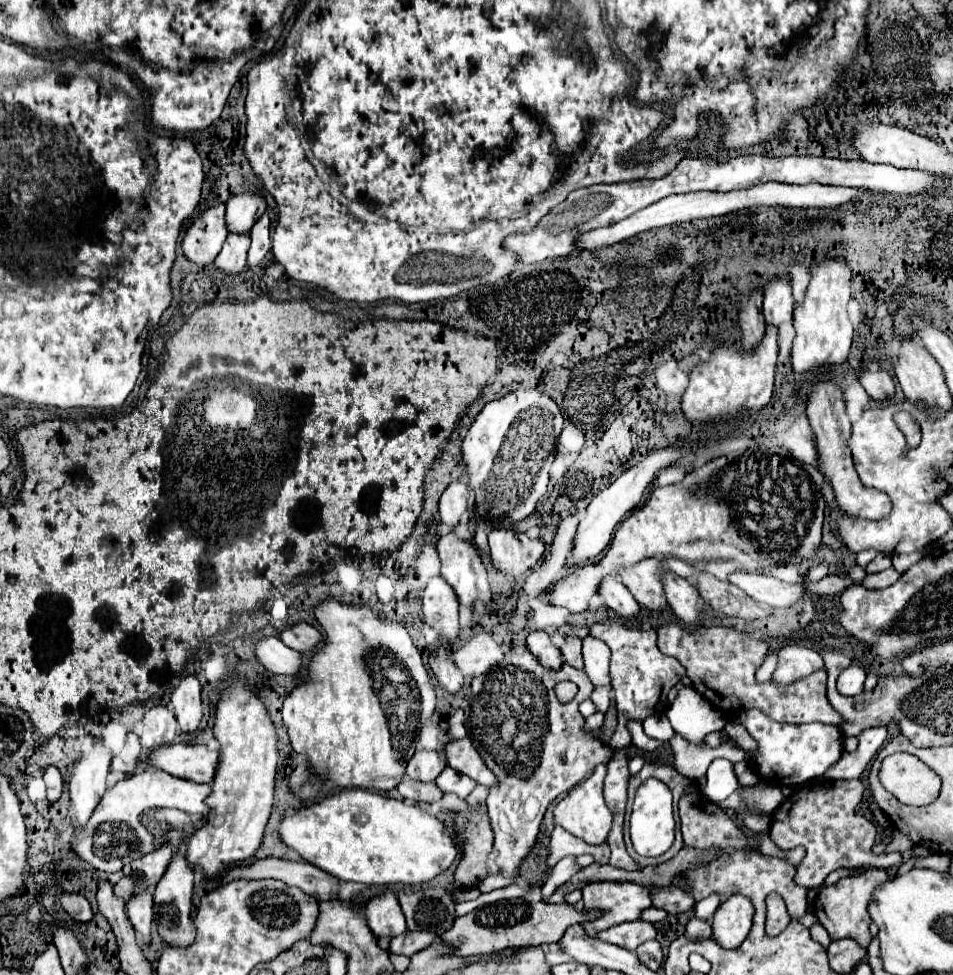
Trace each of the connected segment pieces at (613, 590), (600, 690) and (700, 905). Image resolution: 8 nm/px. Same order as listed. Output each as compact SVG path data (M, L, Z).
M611 574L609 578L603 578L597 594L601 596L601 600L603 600L603 604L607 608L615 610L623 618L631 618L631 616L635 616L639 612L637 600L623 586L623 582L621 582L621 578L617 574Z
M604 686L604 687L594 687L593 692L591 694L590 699L596 706L596 712L605 713L610 704L610 693L612 687Z
M713 894L713 896L697 902L697 904L695 904L695 916L697 916L697 918L703 918L703 920L711 920L711 918L713 918L713 912L715 912L717 906L719 906L719 902L721 902L721 900L719 900L719 894Z

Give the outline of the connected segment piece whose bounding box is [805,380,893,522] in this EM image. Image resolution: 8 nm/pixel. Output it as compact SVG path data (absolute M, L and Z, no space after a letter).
M821 380L817 384L811 386L811 394L807 398L807 418L809 418L809 424L813 428L813 434L815 434L815 446L817 446L817 464L819 464L819 470L825 474L825 478L829 480L833 492L835 492L835 498L837 498L837 504L839 508L847 514L847 516L855 516L855 518L865 518L865 520L881 520L885 516L889 516L889 510L893 508L891 506L891 500L887 494L879 492L879 490L873 490L873 488L867 488L859 482L859 476L853 468L853 462L851 462L851 452L847 448L847 438L849 438L849 428L851 428L851 422L847 418L847 412L845 412L845 400L843 400L843 390L833 382L833 380Z

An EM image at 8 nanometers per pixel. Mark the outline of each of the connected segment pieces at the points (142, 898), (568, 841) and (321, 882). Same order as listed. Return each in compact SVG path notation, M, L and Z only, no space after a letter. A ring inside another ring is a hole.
M133 894L127 900L127 916L143 942L149 942L153 928L153 894Z
M555 826L553 834L551 834L551 854L547 864L555 866L563 856L581 856L581 854L593 854L595 862L599 864L607 864L609 862L609 846L605 844L605 850L599 850L599 846L589 846L583 840L579 840L577 836L569 834L565 828Z
M261 858L247 866L235 866L227 870L219 880L217 886L229 884L233 880L259 880L259 878L277 878L283 880L289 886L301 888L309 896L317 896L321 900L329 900L331 896L337 896L337 884L339 880L329 876L327 872L319 870L313 864L307 862L291 862L283 858Z

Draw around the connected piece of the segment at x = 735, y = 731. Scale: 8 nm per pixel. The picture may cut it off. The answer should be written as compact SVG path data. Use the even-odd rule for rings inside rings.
M727 724L725 726L725 732L727 732L727 736L731 736L743 750L757 750L757 742L749 736L749 732L745 730L745 726L741 726L741 724Z

